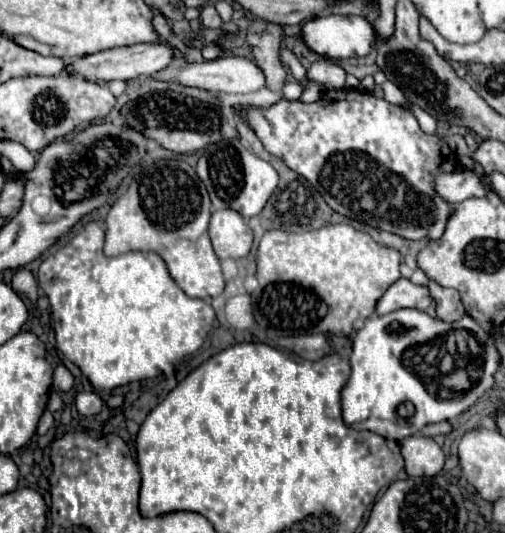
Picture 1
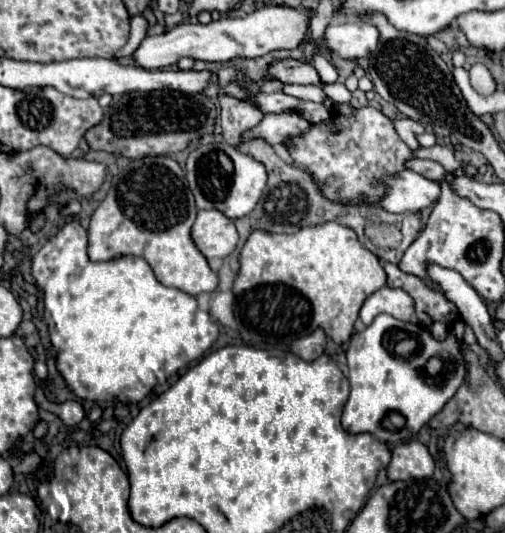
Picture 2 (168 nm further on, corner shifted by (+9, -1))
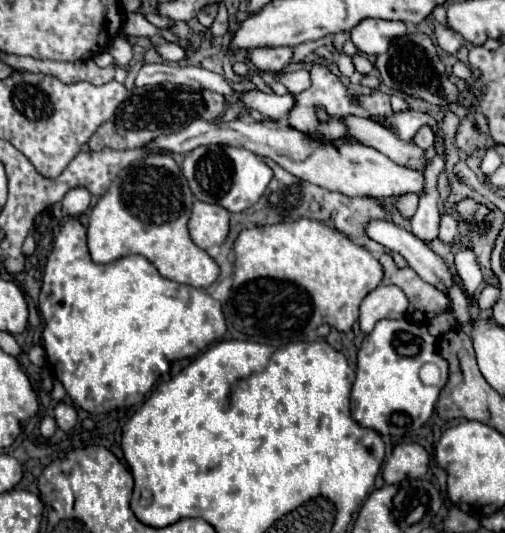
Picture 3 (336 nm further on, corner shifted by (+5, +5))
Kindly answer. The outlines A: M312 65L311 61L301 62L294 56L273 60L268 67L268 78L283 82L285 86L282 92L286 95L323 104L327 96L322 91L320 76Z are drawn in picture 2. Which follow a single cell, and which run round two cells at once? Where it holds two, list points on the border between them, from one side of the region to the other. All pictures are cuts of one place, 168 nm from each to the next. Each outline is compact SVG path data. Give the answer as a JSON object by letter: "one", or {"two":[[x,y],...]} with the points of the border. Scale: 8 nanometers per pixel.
{"A":{"two":[[284,84],[309,83],[320,85]]}}

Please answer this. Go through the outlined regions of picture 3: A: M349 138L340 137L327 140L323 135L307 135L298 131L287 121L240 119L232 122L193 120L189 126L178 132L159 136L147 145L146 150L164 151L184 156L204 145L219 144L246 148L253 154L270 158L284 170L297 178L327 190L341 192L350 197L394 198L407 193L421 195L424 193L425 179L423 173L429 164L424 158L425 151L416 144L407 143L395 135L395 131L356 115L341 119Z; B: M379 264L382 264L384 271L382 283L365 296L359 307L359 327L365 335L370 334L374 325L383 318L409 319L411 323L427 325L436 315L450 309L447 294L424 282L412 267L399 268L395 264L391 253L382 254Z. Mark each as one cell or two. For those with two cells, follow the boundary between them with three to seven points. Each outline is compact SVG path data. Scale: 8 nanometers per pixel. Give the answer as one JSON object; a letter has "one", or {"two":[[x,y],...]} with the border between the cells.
{"A":{"two":[[348,138],[377,149],[396,163],[423,172]]},"B":{"two":[[382,283],[392,284],[403,292],[408,303],[406,309],[407,318]]}}

